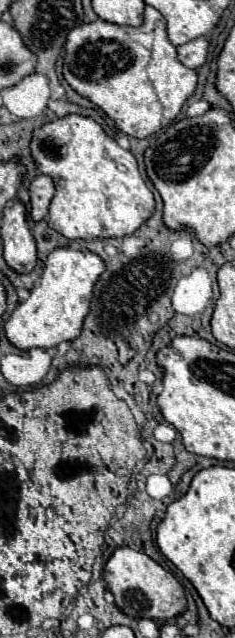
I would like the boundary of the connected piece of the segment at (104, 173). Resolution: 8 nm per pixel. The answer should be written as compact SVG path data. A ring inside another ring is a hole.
M65 115L33 133L31 153L37 169L51 175L57 193L49 207L49 225L67 239L127 237L155 211L153 193L147 189L137 159L121 149L103 127L85 115Z

